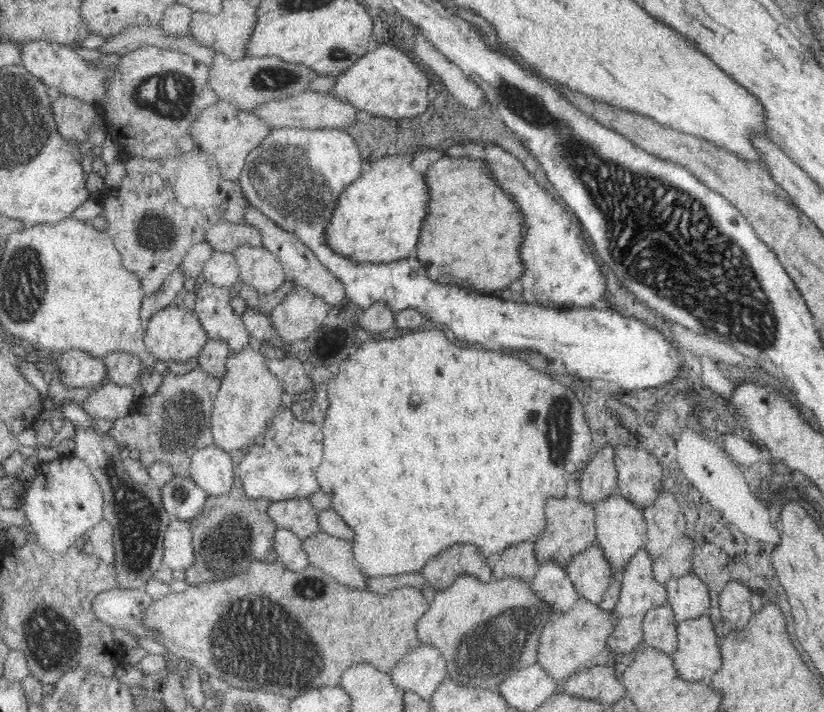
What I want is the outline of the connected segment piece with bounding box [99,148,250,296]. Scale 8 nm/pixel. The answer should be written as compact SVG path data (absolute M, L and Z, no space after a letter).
M200 148L190 151L188 155L176 155L172 160L150 161L142 156L134 156L124 165L127 173L121 185L107 189L102 200L99 200L103 208L100 216L108 221L108 232L114 236L113 242L122 255L124 267L138 276L145 294L152 296L182 264L185 253L192 245L205 241L206 233L215 223L245 218L244 208L250 202L245 198L239 183L223 179L218 173L214 157Z

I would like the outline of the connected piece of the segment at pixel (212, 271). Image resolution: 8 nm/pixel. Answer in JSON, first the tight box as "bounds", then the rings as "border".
{"bounds":[203,251,239,287],"border":[[[216,251],[203,267],[205,281],[231,287],[239,280],[239,262],[232,253]]]}

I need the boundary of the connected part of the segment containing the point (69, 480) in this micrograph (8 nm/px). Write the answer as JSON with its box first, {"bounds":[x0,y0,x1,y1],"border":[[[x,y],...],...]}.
{"bounds":[23,455,104,555],"border":[[[61,455],[49,463],[38,463],[32,485],[24,493],[26,494],[23,511],[26,521],[29,522],[29,530],[36,537],[38,545],[49,555],[64,553],[70,546],[73,546],[77,538],[87,535],[91,528],[104,519],[104,497],[101,487],[88,465],[73,455]]]}

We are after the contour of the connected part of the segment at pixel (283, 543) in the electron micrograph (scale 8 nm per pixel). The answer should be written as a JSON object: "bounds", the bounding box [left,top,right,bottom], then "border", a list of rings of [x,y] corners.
{"bounds":[273,528,309,571],"border":[[[276,528],[273,551],[277,553],[278,560],[291,571],[303,571],[309,564],[301,538],[291,530]]]}

